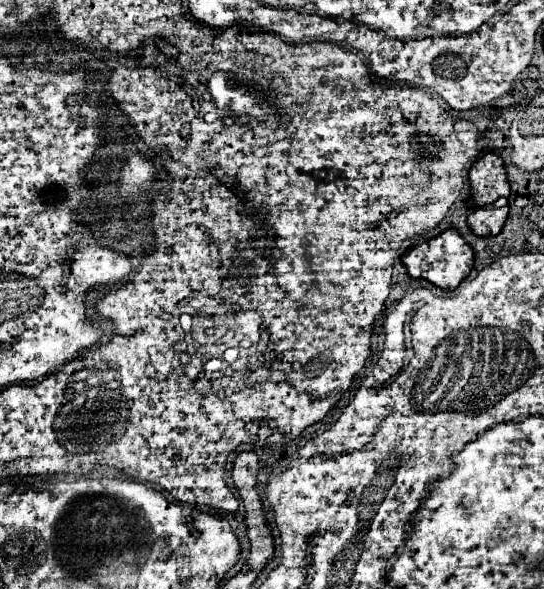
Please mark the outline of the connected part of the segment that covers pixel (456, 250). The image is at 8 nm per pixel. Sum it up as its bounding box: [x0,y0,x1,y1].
[401,229,473,291]

